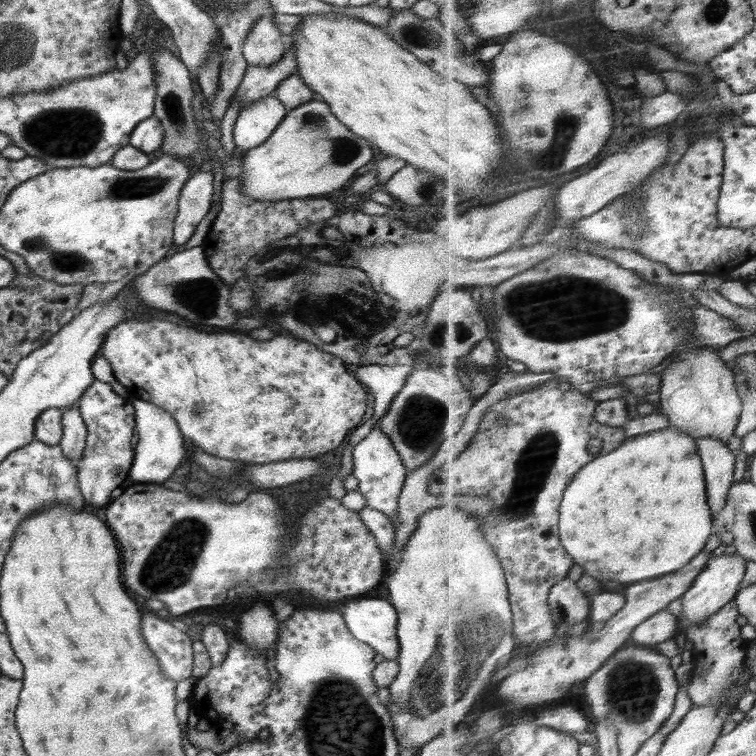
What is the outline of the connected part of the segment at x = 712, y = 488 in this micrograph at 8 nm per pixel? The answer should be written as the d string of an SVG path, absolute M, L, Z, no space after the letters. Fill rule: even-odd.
M698 438L705 472L709 482L709 500L714 516L728 506L730 490L736 483L736 454L728 448L722 438Z

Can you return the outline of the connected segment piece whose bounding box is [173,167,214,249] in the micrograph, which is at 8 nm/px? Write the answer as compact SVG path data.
M195 167L184 186L177 203L177 215L173 228L174 245L182 249L188 242L196 226L211 211L214 192L213 172L202 172Z

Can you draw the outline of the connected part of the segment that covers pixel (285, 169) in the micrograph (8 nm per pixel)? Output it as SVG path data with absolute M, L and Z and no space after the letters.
M324 101L306 102L287 111L274 133L260 146L246 150L239 158L242 161L239 180L242 182L242 195L252 201L274 201L280 199L322 196L340 190L362 166L373 161L372 146L360 136L354 135L332 114Z

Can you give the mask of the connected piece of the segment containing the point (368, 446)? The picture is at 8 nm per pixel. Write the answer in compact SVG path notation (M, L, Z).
M375 423L372 430L354 445L353 475L359 480L359 491L364 495L368 507L382 511L394 525L398 522L398 499L406 478L403 462L388 435Z

